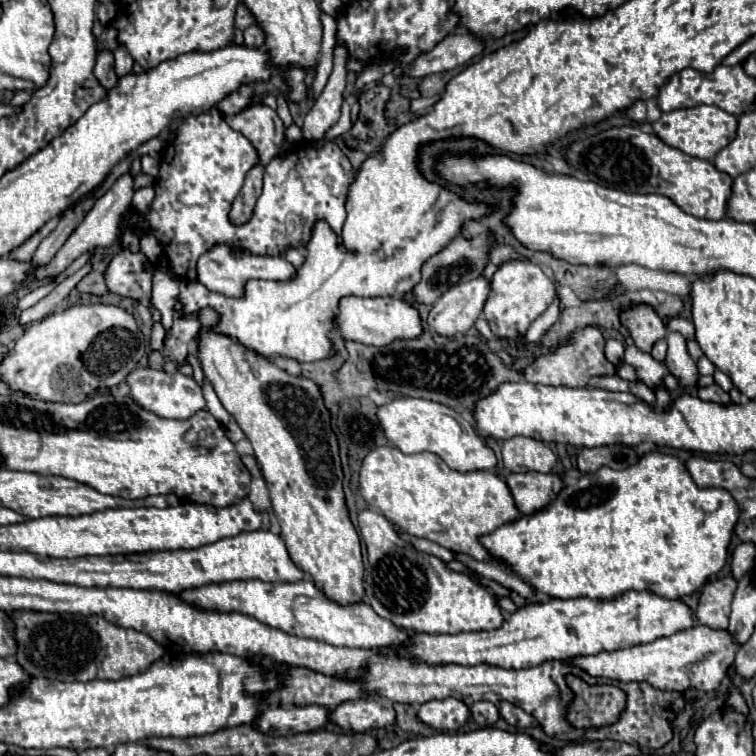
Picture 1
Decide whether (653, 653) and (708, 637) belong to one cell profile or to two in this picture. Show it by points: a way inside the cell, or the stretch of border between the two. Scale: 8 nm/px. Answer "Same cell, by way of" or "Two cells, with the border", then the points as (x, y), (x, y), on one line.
Same cell, by way of (670, 661)

